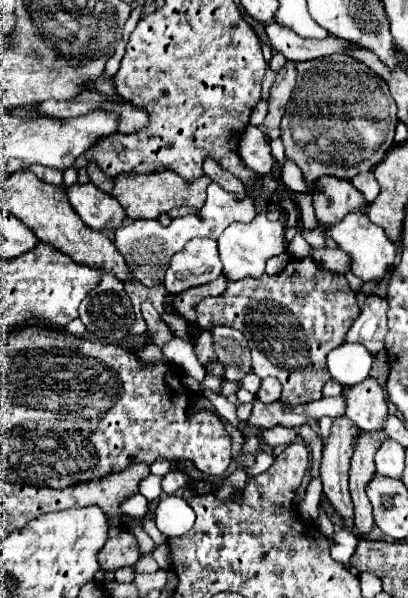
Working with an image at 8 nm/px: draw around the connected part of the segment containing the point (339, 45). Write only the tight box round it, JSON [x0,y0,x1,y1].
[264,22,354,62]

